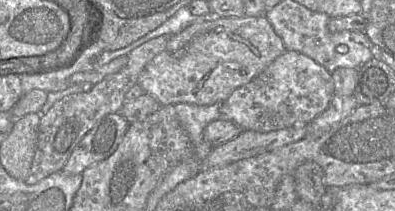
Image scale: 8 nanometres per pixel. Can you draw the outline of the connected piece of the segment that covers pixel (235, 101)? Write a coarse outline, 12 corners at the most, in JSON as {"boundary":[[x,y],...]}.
{"boundary":[[285,50],[220,104],[242,131],[307,126],[332,75]]}

